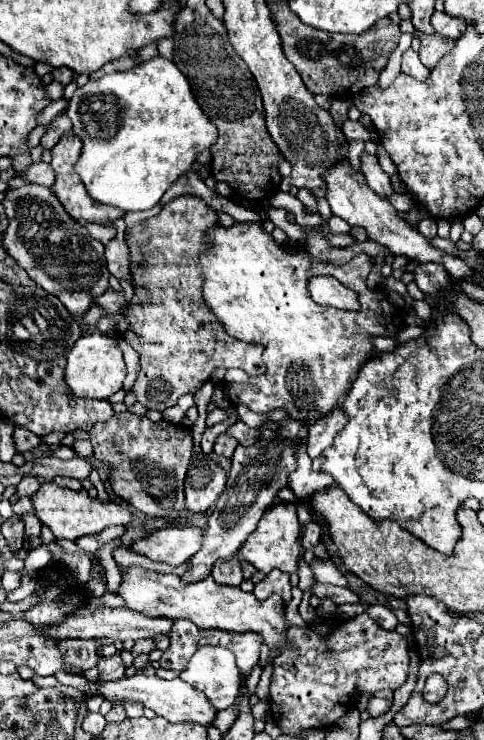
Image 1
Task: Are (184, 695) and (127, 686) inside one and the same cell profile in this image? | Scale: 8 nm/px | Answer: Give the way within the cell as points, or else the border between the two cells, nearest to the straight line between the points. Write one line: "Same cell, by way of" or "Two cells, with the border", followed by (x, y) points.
Same cell, by way of (173, 691)

